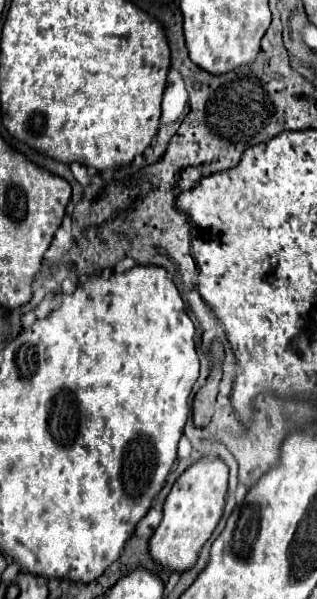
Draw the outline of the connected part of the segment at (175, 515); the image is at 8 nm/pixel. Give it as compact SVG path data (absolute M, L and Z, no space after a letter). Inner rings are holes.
M200 459L178 477L170 495L166 497L164 517L148 543L150 557L160 567L184 573L186 569L192 569L196 565L202 545L210 539L212 531L216 529L222 517L226 489L228 489L228 467L220 459Z

